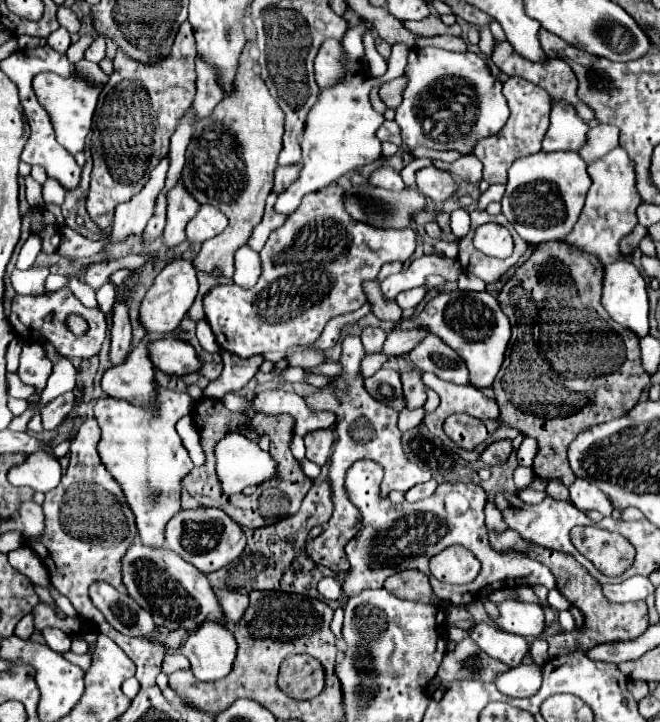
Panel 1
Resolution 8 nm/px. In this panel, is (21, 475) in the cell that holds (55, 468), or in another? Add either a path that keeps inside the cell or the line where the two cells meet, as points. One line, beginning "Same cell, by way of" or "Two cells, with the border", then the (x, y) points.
Same cell, by way of (38, 466)

